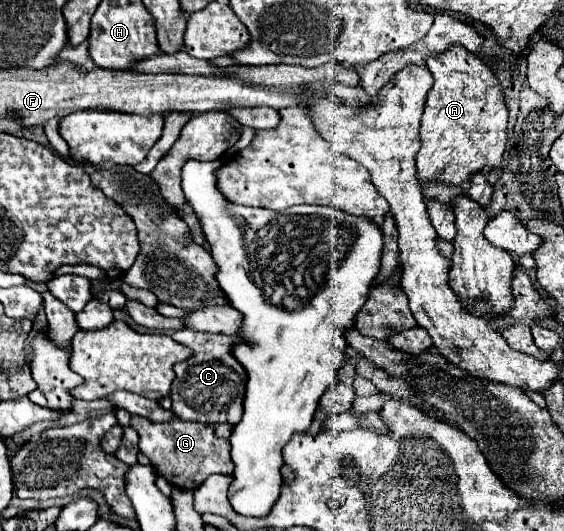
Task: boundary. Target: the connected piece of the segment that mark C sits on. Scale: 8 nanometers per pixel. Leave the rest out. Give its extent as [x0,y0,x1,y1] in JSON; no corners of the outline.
[171,328,247,424]

